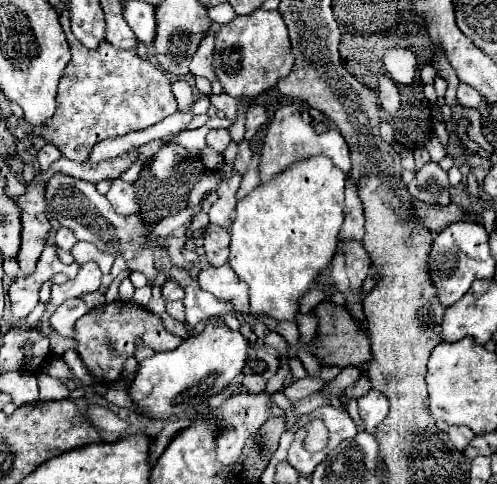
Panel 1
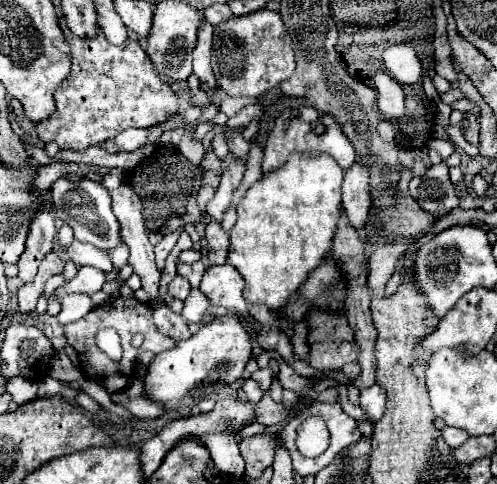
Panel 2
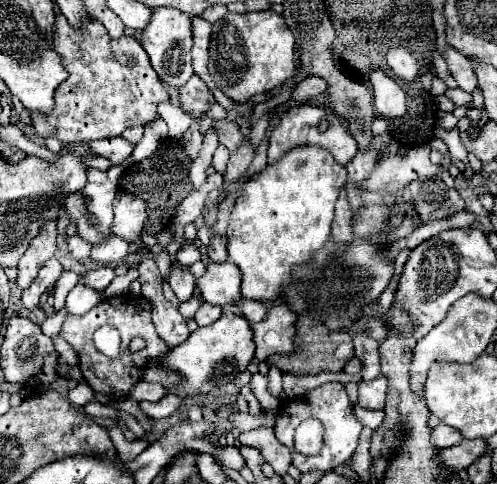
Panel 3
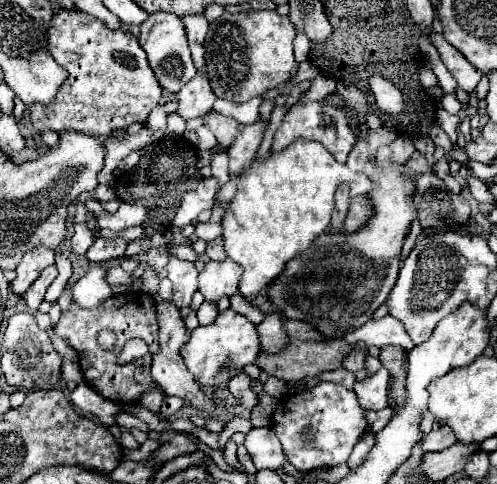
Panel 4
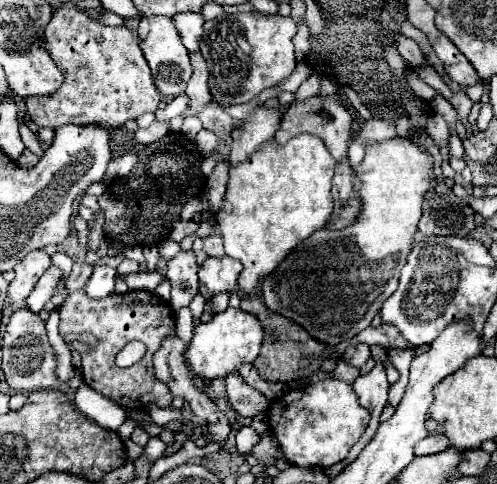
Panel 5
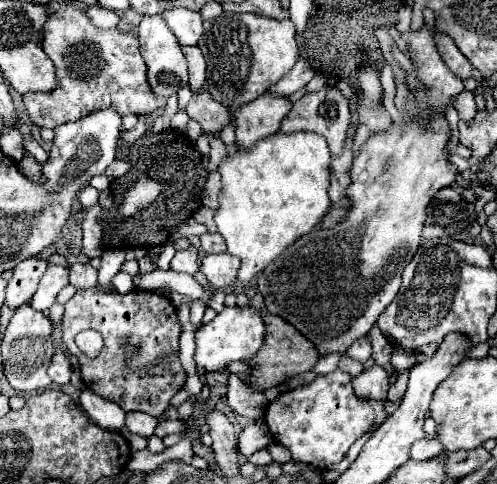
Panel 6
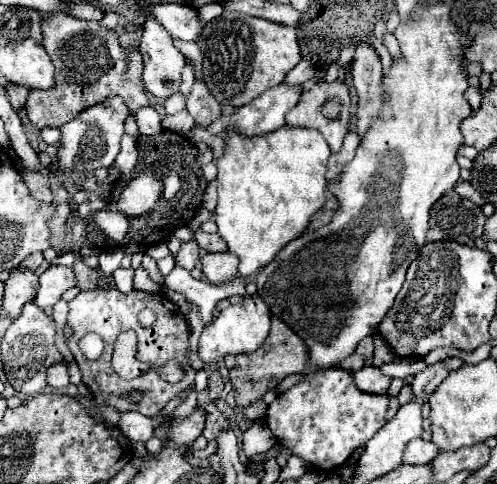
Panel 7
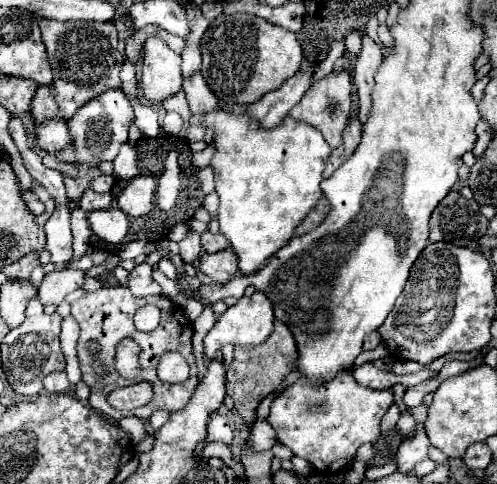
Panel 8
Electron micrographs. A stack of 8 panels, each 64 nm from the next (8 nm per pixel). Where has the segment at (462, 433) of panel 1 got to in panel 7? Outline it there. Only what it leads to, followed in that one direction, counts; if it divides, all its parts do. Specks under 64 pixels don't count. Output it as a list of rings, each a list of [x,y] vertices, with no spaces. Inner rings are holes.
[[[416,438],[416,440],[410,440],[408,448],[404,450],[404,464],[428,464],[434,460],[436,454],[438,454],[436,444],[424,438]]]

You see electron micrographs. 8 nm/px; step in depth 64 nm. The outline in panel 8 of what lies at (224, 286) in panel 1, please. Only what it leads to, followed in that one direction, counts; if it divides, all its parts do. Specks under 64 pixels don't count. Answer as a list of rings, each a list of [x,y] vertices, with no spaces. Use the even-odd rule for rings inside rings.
[[[232,248],[214,254],[202,254],[200,272],[218,284],[224,284],[238,272],[238,256],[232,252]]]

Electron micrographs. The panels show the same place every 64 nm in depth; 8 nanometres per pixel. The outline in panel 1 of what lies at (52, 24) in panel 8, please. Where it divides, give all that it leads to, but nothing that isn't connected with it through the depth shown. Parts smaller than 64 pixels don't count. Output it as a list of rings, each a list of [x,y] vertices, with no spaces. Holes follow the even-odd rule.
[[[68,8],[62,10],[60,24],[72,50],[72,62],[64,70],[58,86],[58,110],[50,122],[42,126],[42,138],[52,142],[66,158],[86,162],[94,144],[132,130],[154,126],[178,110],[170,88],[170,78],[166,78],[166,74],[160,72],[150,60],[140,58],[136,50],[118,50],[106,40],[102,40],[94,50],[84,48],[72,36]]]

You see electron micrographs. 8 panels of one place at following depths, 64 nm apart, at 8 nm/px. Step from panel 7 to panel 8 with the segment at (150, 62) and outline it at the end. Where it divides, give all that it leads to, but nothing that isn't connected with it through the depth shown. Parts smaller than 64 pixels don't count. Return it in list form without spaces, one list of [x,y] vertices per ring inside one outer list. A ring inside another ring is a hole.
[[[148,38],[142,60],[142,100],[160,104],[164,98],[176,94],[182,86],[180,56],[172,52],[164,40]]]

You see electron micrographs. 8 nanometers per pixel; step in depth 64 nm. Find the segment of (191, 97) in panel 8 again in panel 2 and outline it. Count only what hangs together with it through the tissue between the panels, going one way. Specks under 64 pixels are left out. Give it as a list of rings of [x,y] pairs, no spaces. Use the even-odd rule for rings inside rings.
[[[224,130],[224,136],[226,136],[226,140],[228,140],[228,148],[230,148],[230,152],[232,152],[236,158],[246,160],[248,150],[250,150],[250,144],[242,138],[242,134],[236,132],[236,130]]]

